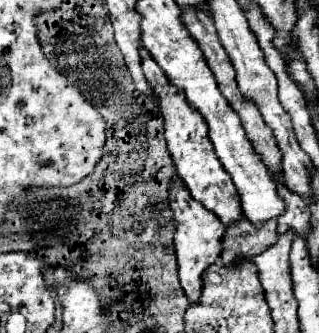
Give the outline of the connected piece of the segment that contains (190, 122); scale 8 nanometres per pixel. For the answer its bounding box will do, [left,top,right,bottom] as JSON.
[140,48,244,226]

